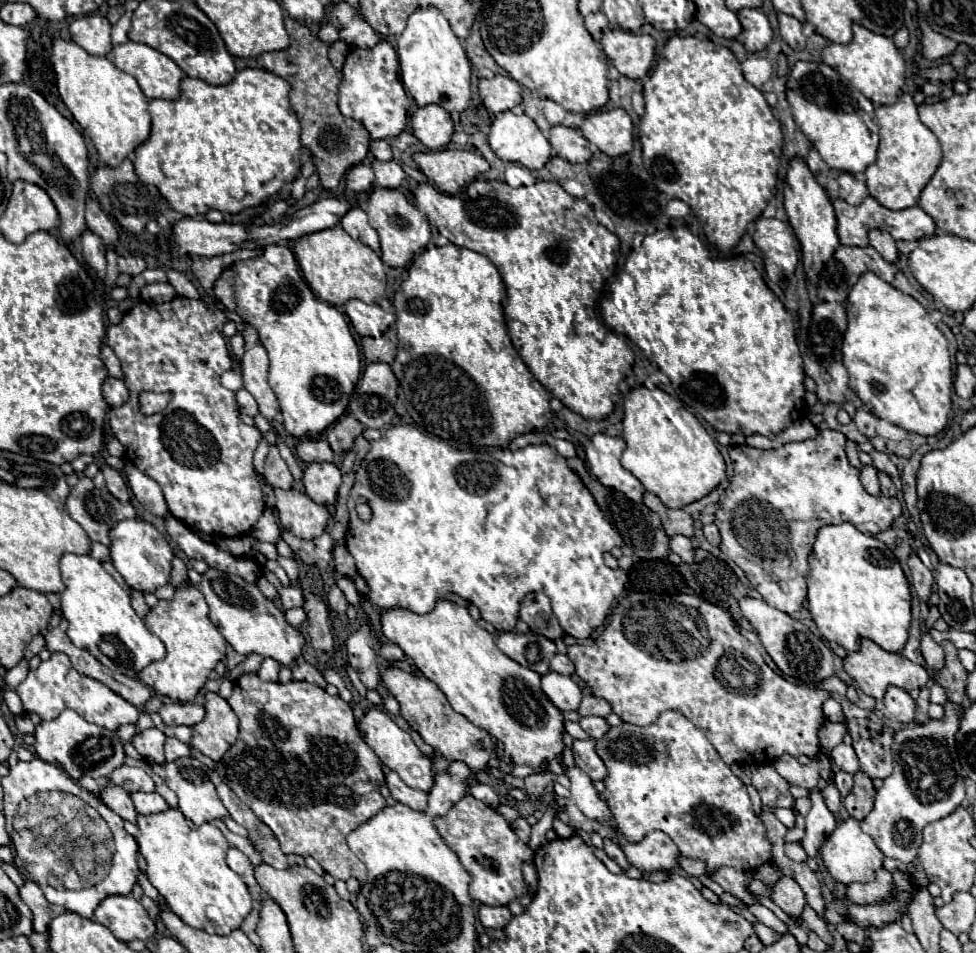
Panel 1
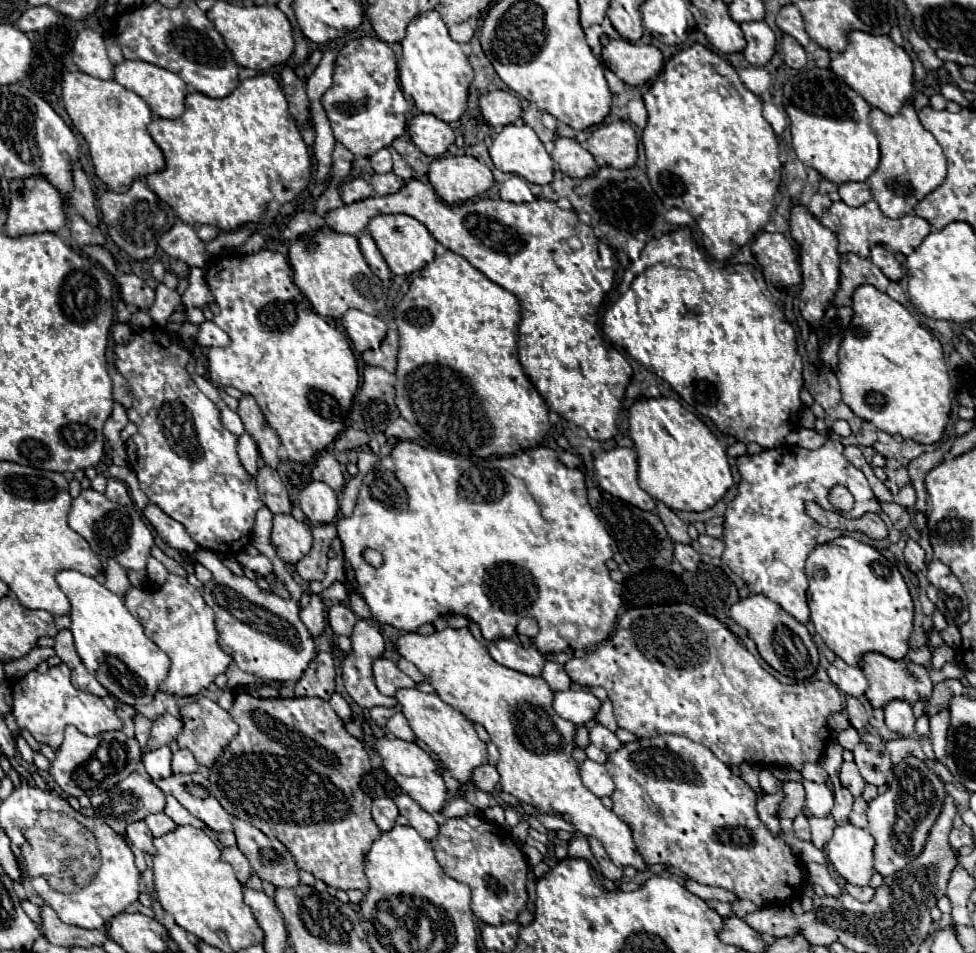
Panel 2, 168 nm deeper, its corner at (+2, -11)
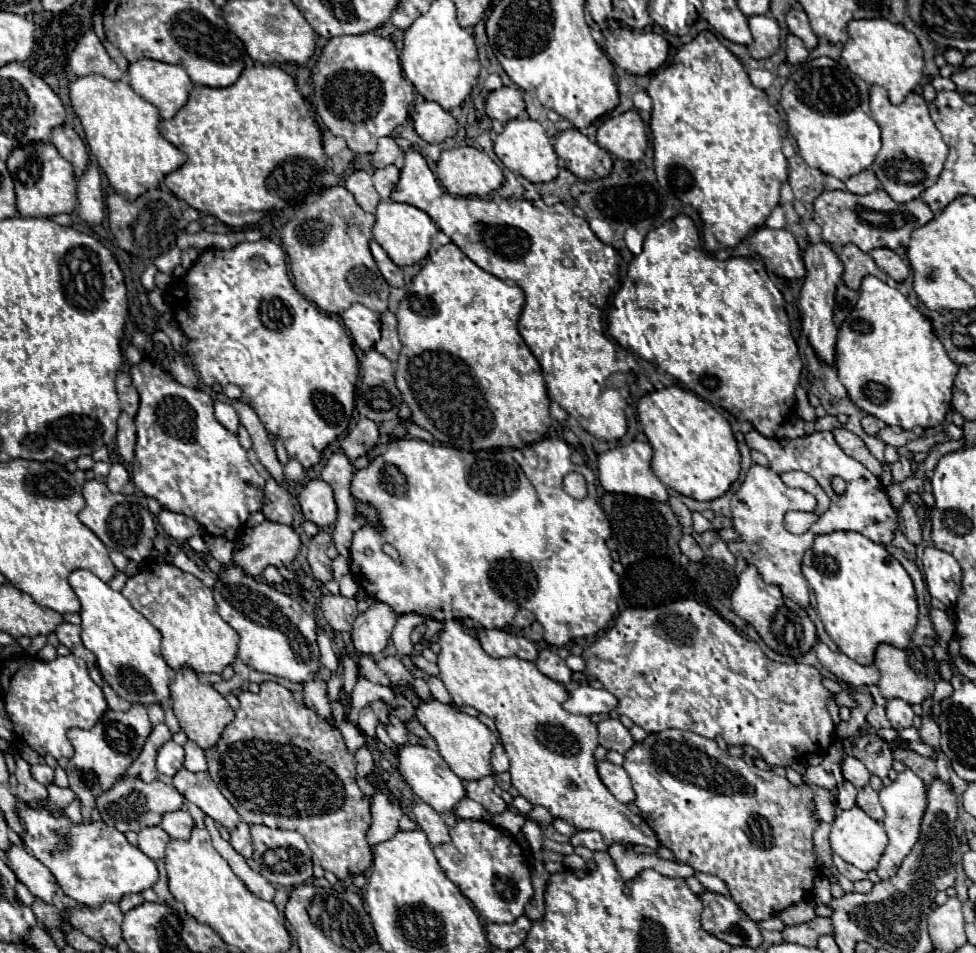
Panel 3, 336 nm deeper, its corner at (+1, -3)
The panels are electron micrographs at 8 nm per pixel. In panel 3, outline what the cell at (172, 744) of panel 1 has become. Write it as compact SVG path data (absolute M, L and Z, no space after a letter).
M188 740L188 742L184 744L184 752L186 752L184 768L188 768L190 772L204 772L204 770L206 770L204 750L198 748L198 744L194 744L192 740Z

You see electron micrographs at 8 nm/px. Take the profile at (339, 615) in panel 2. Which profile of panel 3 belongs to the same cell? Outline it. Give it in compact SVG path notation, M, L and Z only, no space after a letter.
M326 594L322 598L322 614L336 632L350 632L356 616L360 612L356 608L356 598Z

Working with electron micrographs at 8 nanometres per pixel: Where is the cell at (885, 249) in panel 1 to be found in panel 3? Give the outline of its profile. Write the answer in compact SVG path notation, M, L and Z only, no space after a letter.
M874 248L874 250L870 252L870 256L872 256L874 262L876 262L890 278L894 278L896 282L902 282L902 280L908 276L908 272L910 272L908 264L906 264L894 250L890 250L890 248Z

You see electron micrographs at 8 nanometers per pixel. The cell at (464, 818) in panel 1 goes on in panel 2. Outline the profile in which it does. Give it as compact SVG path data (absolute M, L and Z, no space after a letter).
M463 816L463 818L449 818L441 828L439 836L431 840L431 848L435 852L435 858L443 872L451 876L457 882L463 882L471 888L471 910L473 914L491 926L505 924L505 922L515 922L517 914L525 908L527 904L527 890L525 890L525 880L527 880L527 860L523 852L515 846L511 840L509 832L503 830L497 824L491 824L483 820L481 816Z

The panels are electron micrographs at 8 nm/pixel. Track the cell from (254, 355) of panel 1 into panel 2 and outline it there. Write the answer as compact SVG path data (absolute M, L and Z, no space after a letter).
M243 396L239 400L237 406L237 414L245 426L245 432L257 442L259 448L259 456L265 460L265 464L269 464L271 468L279 466L279 456L277 456L277 448L279 448L279 438L275 434L275 430L267 424L263 412L259 410L257 402L251 396Z

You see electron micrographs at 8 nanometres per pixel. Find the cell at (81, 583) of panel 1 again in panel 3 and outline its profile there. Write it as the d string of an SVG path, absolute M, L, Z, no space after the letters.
M90 570L70 572L68 584L82 604L82 642L96 656L96 666L100 668L108 686L112 686L120 698L134 704L148 706L168 700L172 670L160 652L162 634L138 610L132 608L122 592L112 590Z

